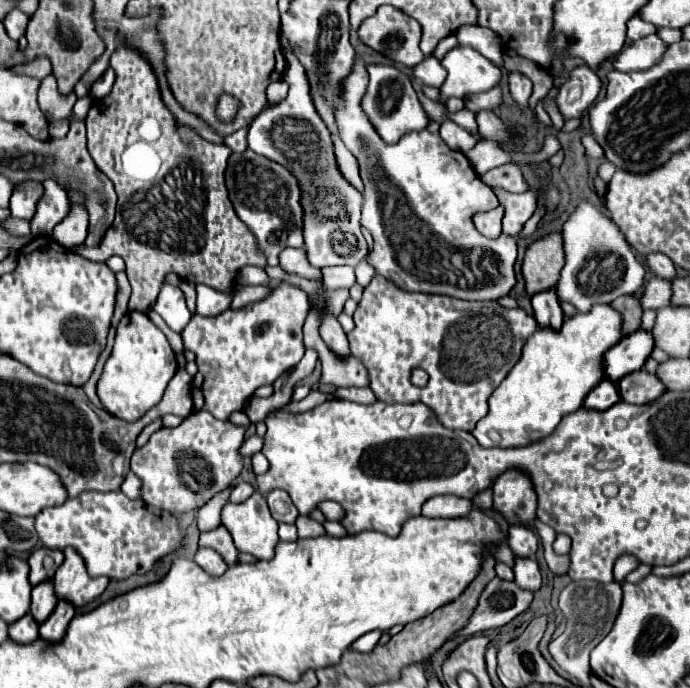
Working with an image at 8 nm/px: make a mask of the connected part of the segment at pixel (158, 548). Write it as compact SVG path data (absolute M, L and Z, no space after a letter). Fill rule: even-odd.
M91 490L77 498L69 498L61 506L43 508L35 516L35 530L41 544L47 548L65 550L67 546L73 546L85 558L91 576L109 576L115 580L149 572L159 558L181 546L183 536L177 520L169 512L155 510L141 500L131 500L121 490Z

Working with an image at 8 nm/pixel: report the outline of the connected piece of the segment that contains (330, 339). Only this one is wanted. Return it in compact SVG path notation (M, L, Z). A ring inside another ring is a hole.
M331 314L323 316L323 324L321 324L319 332L321 332L323 342L325 342L325 344L331 348L331 352L335 352L339 358L345 358L345 356L351 354L351 352L349 352L347 336L345 336L345 332L343 332L343 328L339 326L339 322L337 322L335 316L331 316Z

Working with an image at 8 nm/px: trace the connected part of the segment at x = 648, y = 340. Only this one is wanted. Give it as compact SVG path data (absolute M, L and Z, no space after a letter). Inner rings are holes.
M635 330L633 334L627 334L617 342L607 354L605 354L605 376L613 382L623 378L629 372L635 372L645 366L645 360L651 356L655 348L655 340L651 330Z

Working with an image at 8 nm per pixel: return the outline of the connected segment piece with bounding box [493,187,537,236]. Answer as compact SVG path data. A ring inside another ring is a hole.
M532 187L523 194L511 194L501 188L493 188L497 194L501 206L505 208L505 218L503 218L503 232L517 236L523 228L523 224L533 216L537 208L535 198L535 188Z

